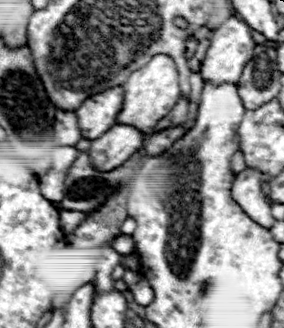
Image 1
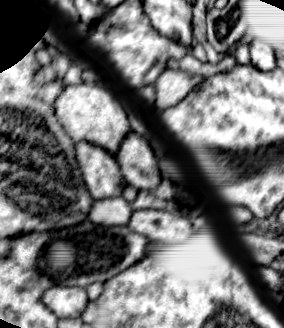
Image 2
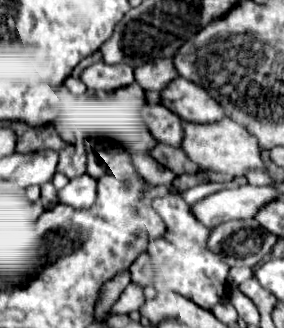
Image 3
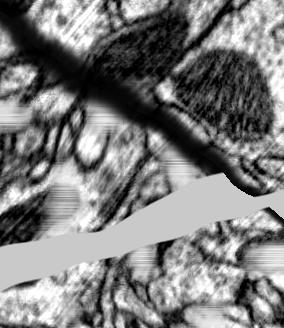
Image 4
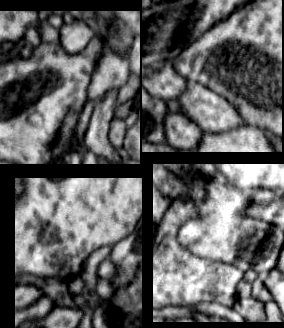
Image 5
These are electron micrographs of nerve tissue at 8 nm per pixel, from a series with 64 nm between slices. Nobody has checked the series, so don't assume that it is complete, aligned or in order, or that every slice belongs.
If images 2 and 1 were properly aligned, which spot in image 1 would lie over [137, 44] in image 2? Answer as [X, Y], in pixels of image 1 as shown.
[276, 150]

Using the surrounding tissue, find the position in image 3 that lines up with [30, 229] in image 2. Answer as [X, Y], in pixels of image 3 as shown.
[217, 19]

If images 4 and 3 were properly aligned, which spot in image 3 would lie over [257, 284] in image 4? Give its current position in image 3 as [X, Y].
[239, 283]

